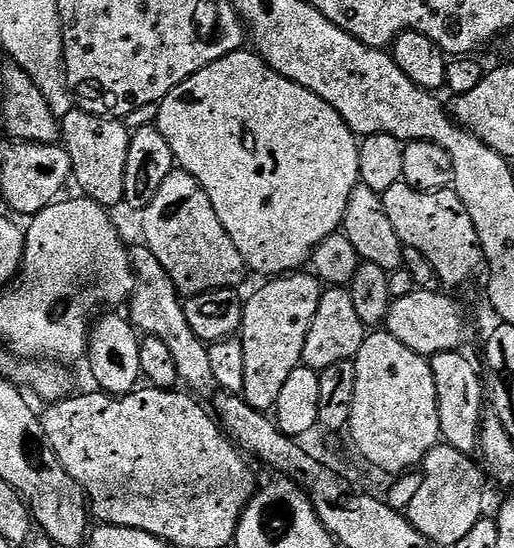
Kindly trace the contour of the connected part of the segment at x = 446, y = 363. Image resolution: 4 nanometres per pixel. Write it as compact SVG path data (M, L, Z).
M450 350L436 354L430 359L433 380L437 384L439 401L439 432L444 443L467 455L474 455L479 449L479 425L483 423L483 386L475 366L463 352Z

